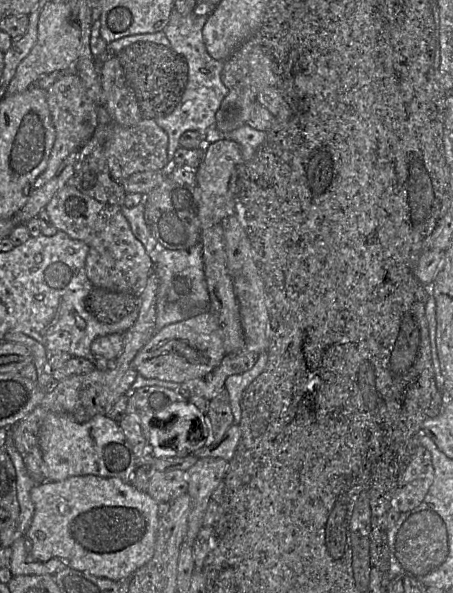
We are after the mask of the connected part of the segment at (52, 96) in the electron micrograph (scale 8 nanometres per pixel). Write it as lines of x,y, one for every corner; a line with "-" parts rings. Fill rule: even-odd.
65,74
59,77
45,90
45,93
55,128
55,141
45,170
33,182
34,188
39,188
46,183
69,154
78,152
97,126
96,106
87,95
86,89
77,74

